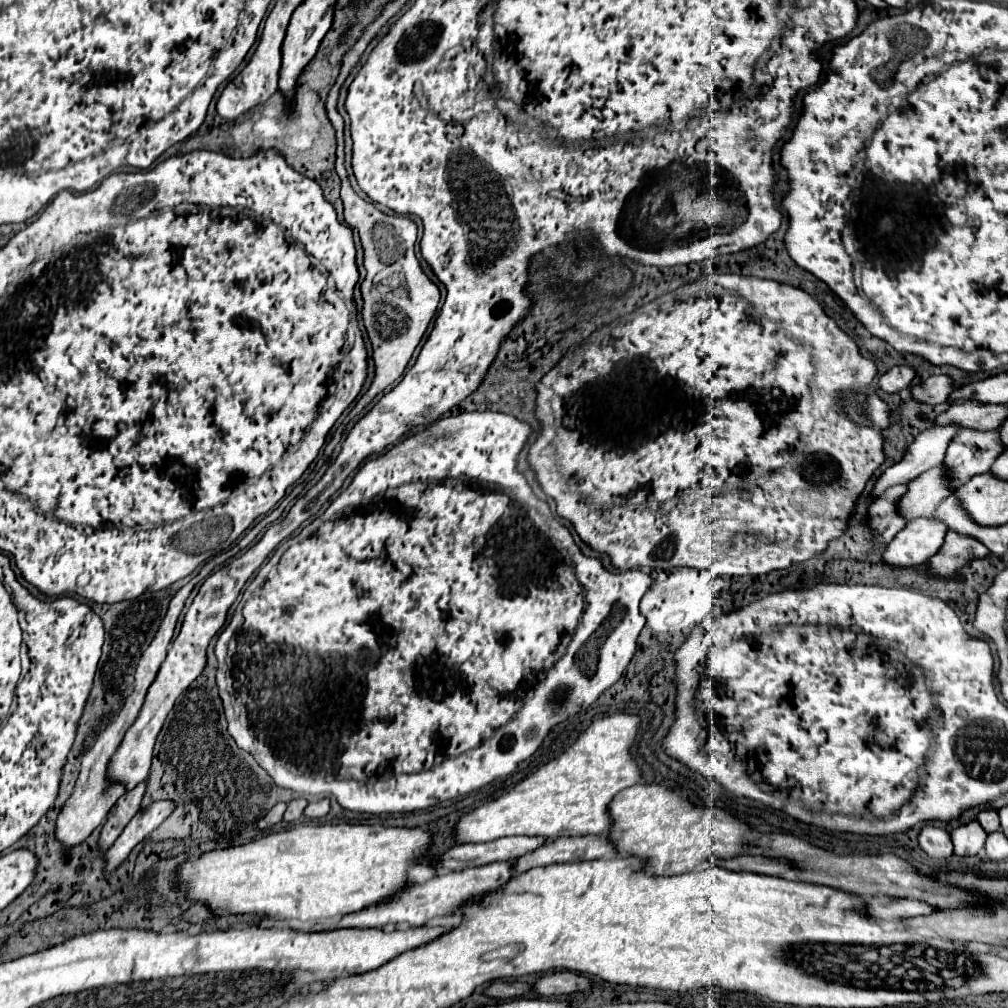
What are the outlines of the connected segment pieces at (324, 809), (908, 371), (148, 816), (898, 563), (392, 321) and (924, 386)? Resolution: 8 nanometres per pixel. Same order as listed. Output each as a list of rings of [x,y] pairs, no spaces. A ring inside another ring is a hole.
[[[324,797],[324,799],[320,799],[320,801],[308,803],[304,815],[306,815],[308,819],[320,819],[320,817],[324,817],[328,811],[330,811],[330,799]]]
[[[896,365],[880,377],[880,389],[886,393],[898,393],[910,385],[916,371],[908,365]]]
[[[166,799],[166,801],[156,801],[154,805],[148,805],[140,809],[132,821],[124,827],[122,835],[116,839],[116,843],[108,849],[106,853],[106,871],[114,871],[132,851],[134,845],[144,841],[172,811],[176,809],[176,803]]]
[[[936,517],[912,519],[886,547],[884,561],[890,567],[914,567],[926,563],[944,543],[946,525]]]
[[[344,149],[336,155],[334,161],[336,173],[342,181],[340,187],[340,197],[344,203],[344,221],[350,227],[356,227],[362,239],[364,247],[364,267],[366,267],[366,279],[360,285],[362,297],[364,297],[364,325],[372,343],[372,359],[376,363],[376,377],[370,389],[364,393],[364,397],[356,403],[356,407],[350,411],[344,421],[337,427],[331,437],[330,442],[325,444],[323,456],[316,463],[306,482],[311,481],[320,467],[330,458],[336,445],[341,441],[342,434],[352,417],[358,417],[364,407],[372,403],[376,395],[386,391],[406,369],[414,349],[418,347],[426,327],[430,325],[438,301],[440,301],[440,291],[438,287],[426,277],[422,271],[416,253],[414,253],[414,243],[416,243],[416,223],[408,217],[400,215],[386,215],[380,209],[376,209],[372,203],[364,201],[358,193],[348,183],[346,169],[344,169]]]
[[[932,375],[912,387],[912,397],[922,403],[944,403],[954,391],[954,381],[948,375]]]

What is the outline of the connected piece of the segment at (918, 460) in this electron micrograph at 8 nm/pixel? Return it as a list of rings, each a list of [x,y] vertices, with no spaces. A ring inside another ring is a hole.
[[[930,425],[926,427],[914,443],[908,447],[904,457],[888,467],[876,481],[874,495],[884,493],[890,485],[908,483],[918,473],[924,473],[926,469],[932,469],[934,465],[940,465],[944,461],[944,453],[952,437],[958,433],[958,425]]]

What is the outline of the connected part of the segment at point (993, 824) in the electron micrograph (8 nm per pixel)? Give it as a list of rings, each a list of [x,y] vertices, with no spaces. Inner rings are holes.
[[[994,809],[990,811],[982,811],[978,815],[978,823],[984,827],[986,833],[994,833],[994,831],[1000,831],[1000,819],[998,819],[998,813]]]

